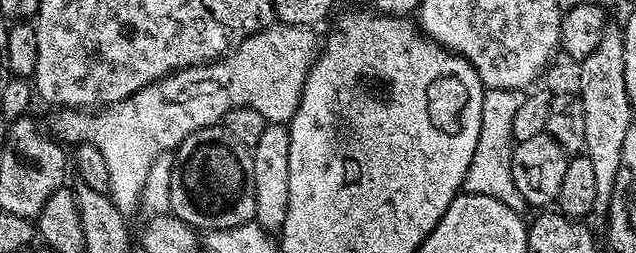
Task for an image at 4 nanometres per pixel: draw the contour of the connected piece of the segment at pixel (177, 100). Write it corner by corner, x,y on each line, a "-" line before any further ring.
271,25
265,27
264,30
258,31
255,35
249,35
247,39
238,44
237,47
226,52
221,59
208,63
198,63
194,67
184,67
180,71
175,71
173,75
166,76
165,79
159,79
157,83
150,83
144,89
140,89
132,97
128,97
119,103
108,103
105,107
97,108
93,111
90,109
62,109
57,112
58,116
54,119
53,134
57,136
63,144
77,145
80,143
94,143
96,149
100,149
100,153
104,156
104,162
108,164
108,179
110,181
109,197
122,214
130,217
133,216
134,210
139,210
142,201
142,190
144,189
144,181
148,181
148,169
152,169
152,161
156,161
156,157
161,151
173,152
183,141
192,133
196,133
200,129
211,126
215,122
216,117
228,113
228,109
236,109
237,107
251,107
260,113
260,117
272,123
289,124
290,119
296,113
296,109
302,100
302,90
306,84
306,78
310,72
310,68
314,66
314,60
320,51
320,39
314,36
315,32
309,27
288,27
285,25

